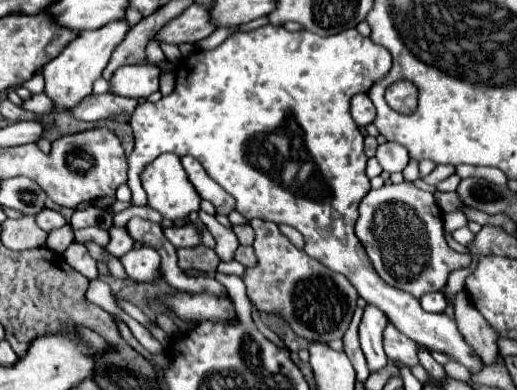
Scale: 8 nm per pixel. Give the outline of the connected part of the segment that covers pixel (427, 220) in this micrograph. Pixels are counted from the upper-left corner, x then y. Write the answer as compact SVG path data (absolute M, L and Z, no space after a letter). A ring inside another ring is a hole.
M410 182L386 184L378 190L370 190L360 202L356 236L366 248L380 278L416 298L430 290L442 290L452 270L468 268L472 262L468 254L458 254L448 246L444 238L442 210L434 196L418 190Z

